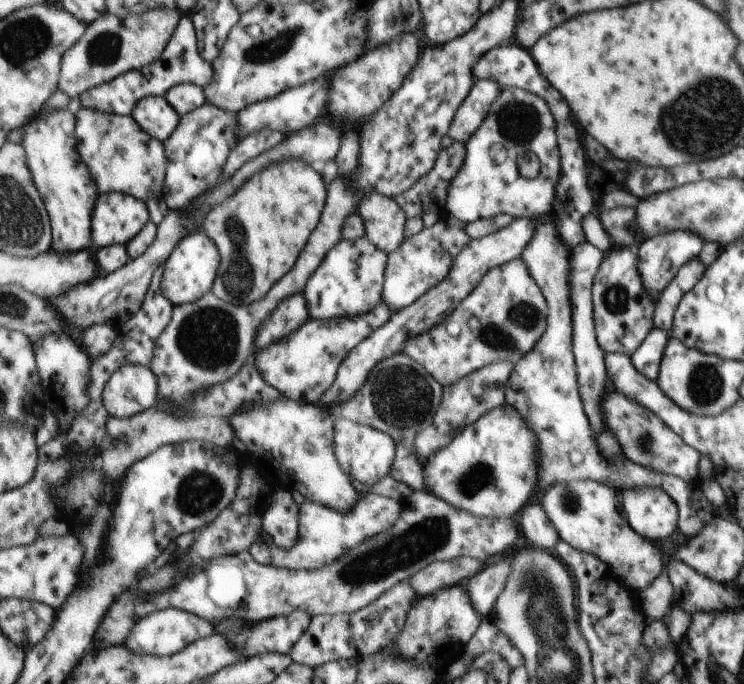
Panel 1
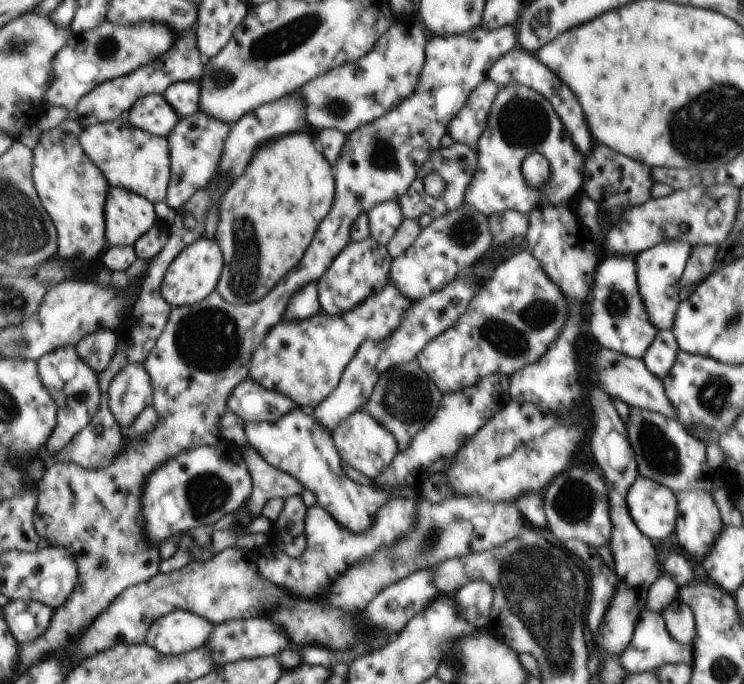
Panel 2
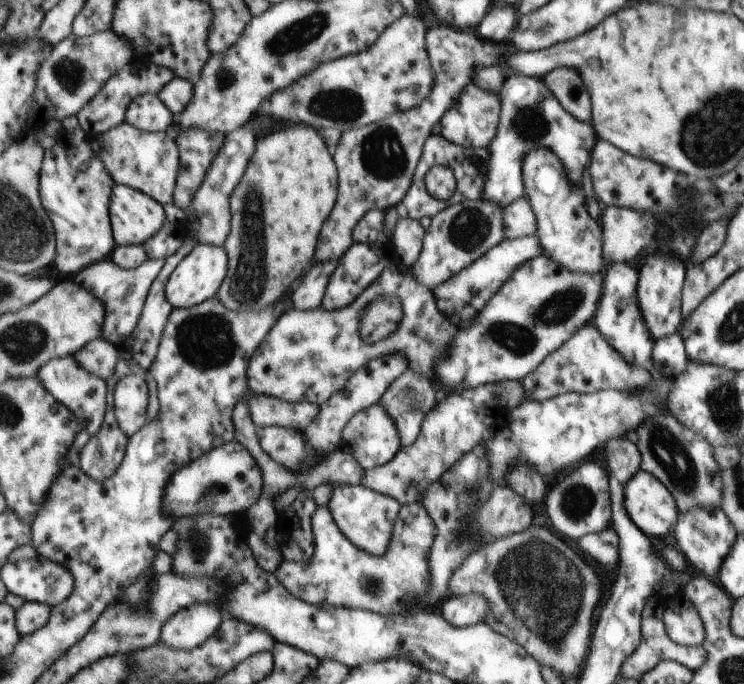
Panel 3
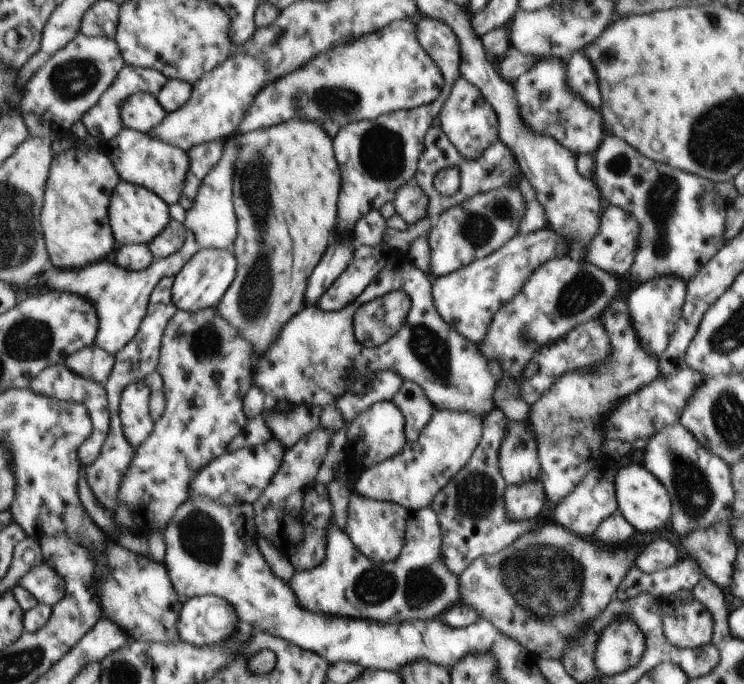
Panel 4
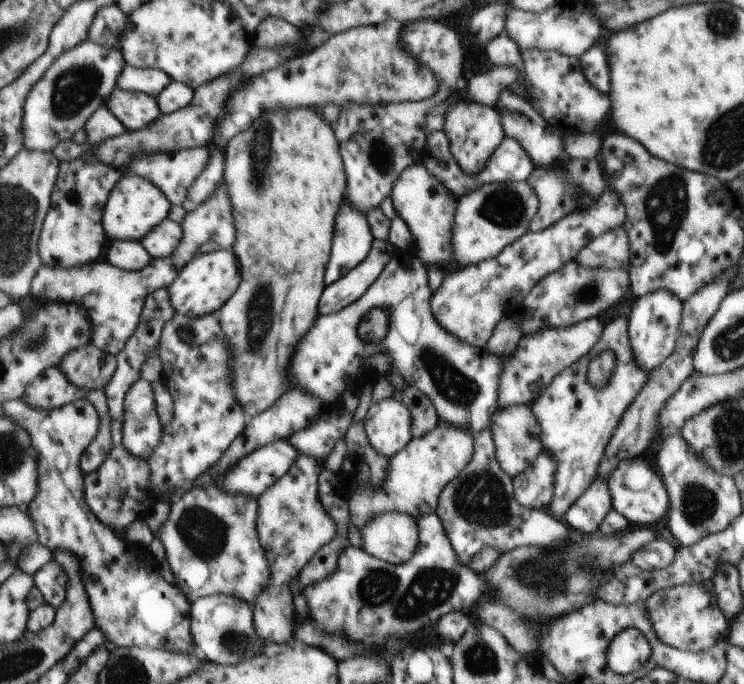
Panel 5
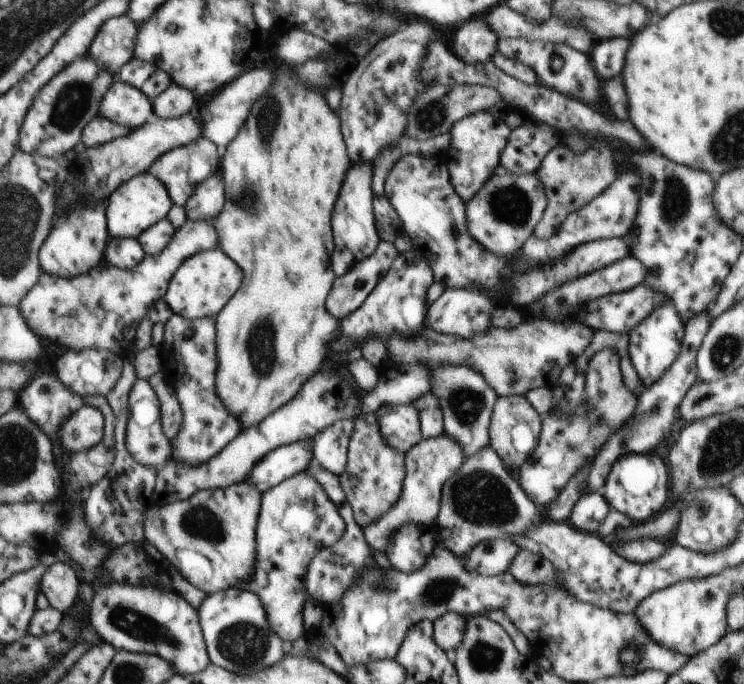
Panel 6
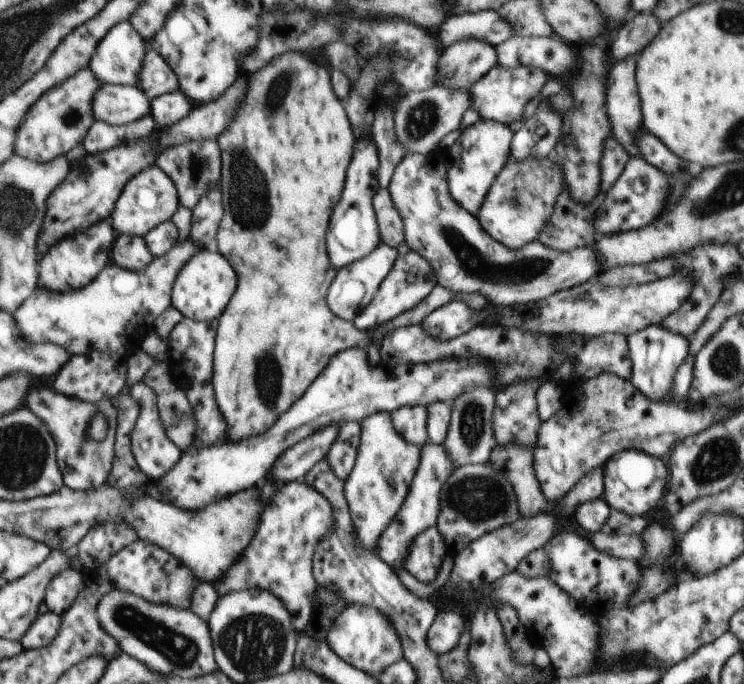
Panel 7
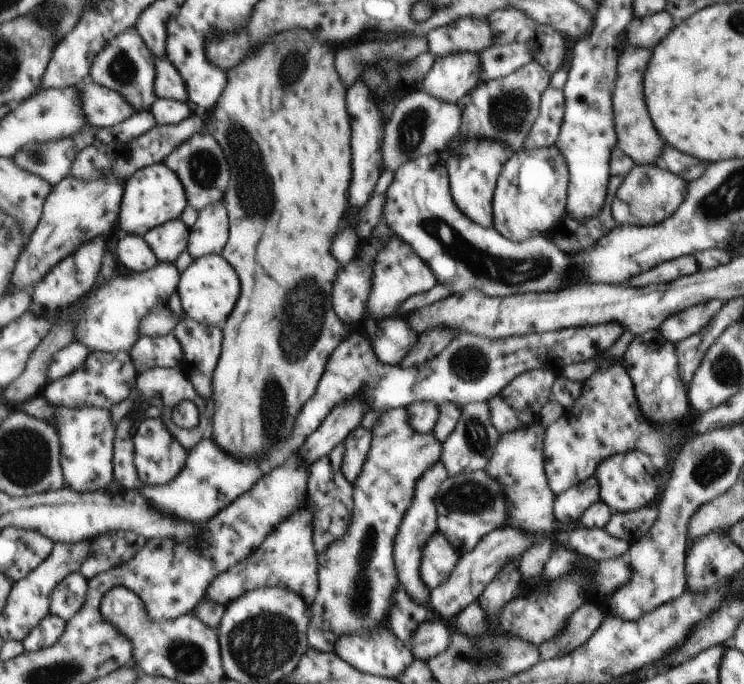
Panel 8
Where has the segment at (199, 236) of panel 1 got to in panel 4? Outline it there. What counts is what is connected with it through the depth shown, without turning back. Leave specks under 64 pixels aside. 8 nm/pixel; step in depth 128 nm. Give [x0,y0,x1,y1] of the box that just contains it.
[172,248,238,312]

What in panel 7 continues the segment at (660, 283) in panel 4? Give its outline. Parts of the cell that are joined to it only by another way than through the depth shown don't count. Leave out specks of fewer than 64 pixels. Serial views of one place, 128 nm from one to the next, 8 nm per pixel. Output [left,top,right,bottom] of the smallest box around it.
[626,322,689,403]

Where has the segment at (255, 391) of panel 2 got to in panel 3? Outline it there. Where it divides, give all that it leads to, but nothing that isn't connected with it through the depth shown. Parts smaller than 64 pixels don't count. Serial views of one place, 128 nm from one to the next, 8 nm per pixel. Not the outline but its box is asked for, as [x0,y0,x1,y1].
[245,390,320,433]

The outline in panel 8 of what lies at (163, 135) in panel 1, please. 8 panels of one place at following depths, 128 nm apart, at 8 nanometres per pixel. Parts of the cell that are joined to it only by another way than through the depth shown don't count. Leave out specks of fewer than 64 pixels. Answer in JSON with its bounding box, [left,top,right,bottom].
[81,79,137,128]

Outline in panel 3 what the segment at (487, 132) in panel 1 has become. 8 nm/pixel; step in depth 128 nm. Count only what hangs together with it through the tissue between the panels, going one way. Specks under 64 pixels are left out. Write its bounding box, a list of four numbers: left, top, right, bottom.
[481,74,595,208]

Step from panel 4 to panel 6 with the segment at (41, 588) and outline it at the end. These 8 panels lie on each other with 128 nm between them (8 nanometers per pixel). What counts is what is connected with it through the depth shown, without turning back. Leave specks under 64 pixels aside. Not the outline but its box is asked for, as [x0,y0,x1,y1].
[42,562,80,614]

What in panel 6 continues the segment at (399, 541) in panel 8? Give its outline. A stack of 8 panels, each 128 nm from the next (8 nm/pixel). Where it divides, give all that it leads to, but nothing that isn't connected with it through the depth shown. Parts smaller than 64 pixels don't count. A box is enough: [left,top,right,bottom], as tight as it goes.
[362,434,466,552]

